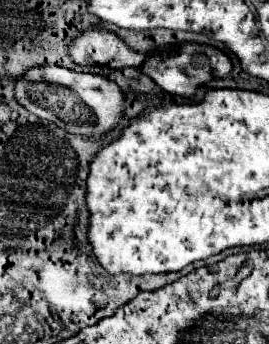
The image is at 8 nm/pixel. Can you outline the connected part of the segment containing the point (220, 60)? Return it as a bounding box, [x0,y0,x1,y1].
[141,44,233,98]

